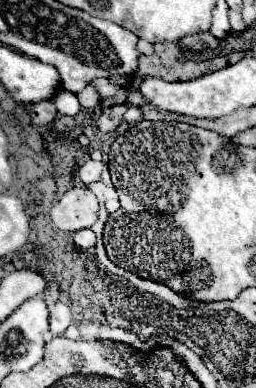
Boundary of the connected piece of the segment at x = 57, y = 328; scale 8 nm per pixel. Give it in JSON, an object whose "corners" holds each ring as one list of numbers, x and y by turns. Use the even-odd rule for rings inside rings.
{"corners":[[57,303,51,309,51,319,49,321,51,321,51,333,53,335,61,335,69,327,69,323,71,323,71,313,69,313,67,305]]}

